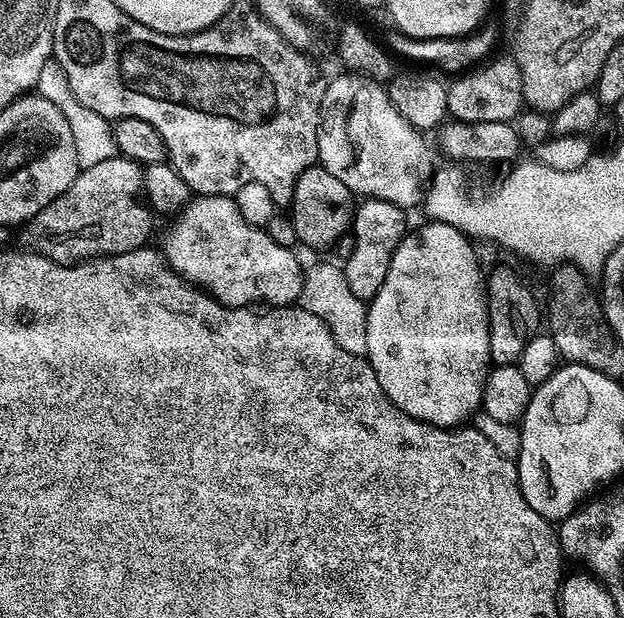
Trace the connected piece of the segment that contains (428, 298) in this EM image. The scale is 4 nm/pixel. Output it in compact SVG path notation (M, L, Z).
M425 222L418 232L410 231L406 235L405 239L401 241L401 245L395 250L395 254L391 258L391 266L387 270L387 278L383 282L383 286L379 286L379 294L375 294L373 300L368 301L367 304L367 350L365 356L368 359L369 365L375 370L375 378L379 378L379 386L383 386L383 390L387 394L387 398L391 398L391 402L395 406L399 406L399 410L403 410L411 418L416 420L422 420L424 424L433 424L436 428L455 428L466 423L465 420L474 415L481 408L481 399L483 398L483 390L485 389L485 379L489 377L489 369L491 367L491 361L489 358L489 305L487 303L487 284L483 279L483 272L481 276L481 268L477 265L477 256L473 253L473 248L470 237L466 233L462 232L460 228L454 228L451 224L443 224L440 222Z

